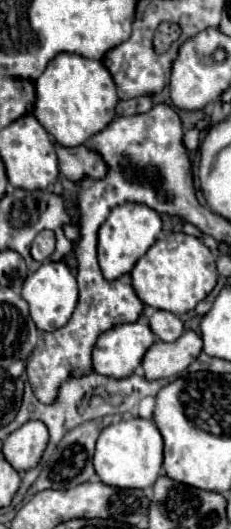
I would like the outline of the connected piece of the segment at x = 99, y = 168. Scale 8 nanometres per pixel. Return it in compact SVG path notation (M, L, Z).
M56 145L56 153L60 163L60 173L74 183L82 179L98 181L98 179L104 179L108 173L108 165L102 159L102 155L98 151L88 149L86 145L80 145L74 149Z

